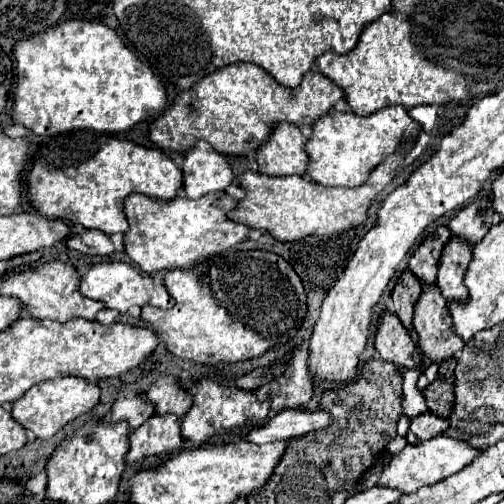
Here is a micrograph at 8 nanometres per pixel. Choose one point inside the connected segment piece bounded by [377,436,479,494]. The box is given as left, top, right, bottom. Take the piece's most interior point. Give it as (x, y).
(425, 463)

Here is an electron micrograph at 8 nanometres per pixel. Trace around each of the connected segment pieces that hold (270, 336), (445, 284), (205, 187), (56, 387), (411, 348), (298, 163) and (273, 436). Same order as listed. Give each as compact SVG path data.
M231 250L213 258L207 258L191 268L167 270L163 284L175 306L159 310L153 306L141 308L141 320L151 324L159 334L165 336L165 348L185 360L197 364L219 364L219 362L241 362L257 358L277 344L289 342L307 312L305 288L287 260L265 250Z
M453 234L443 248L435 282L445 300L463 300L463 296L467 296L467 290L463 288L463 272L467 270L469 260L471 244Z
M197 140L183 156L183 192L191 200L207 192L221 192L235 180L227 158L203 140Z
M53 378L43 384L35 384L29 388L19 400L13 402L11 416L27 430L31 430L37 438L53 438L67 422L75 420L81 414L87 414L99 402L99 388L83 378Z
M383 310L383 316L379 318L379 324L377 324L375 348L383 360L395 366L415 368L421 364L421 352L413 344L407 328L401 324L395 312Z
M275 124L269 140L257 148L259 172L269 176L303 176L307 168L307 138L295 124Z
M283 410L269 418L263 426L251 428L241 438L253 444L269 444L277 440L291 440L295 436L303 436L307 432L325 428L331 424L331 416L323 410L315 412L297 412L297 410Z

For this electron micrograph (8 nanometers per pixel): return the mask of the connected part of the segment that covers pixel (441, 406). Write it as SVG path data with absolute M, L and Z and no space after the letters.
M447 358L439 364L439 374L435 378L435 382L429 384L429 388L423 390L427 408L437 414L447 418L451 412L451 400L453 400L453 386L455 386L455 378L453 378L453 370L455 370L455 358Z

